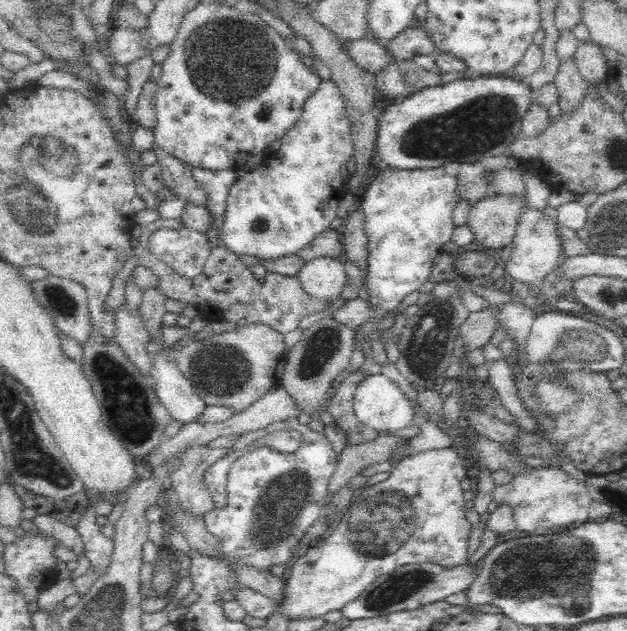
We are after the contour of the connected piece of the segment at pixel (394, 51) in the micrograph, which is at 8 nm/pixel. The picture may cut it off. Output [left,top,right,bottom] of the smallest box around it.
[386,26,435,61]

